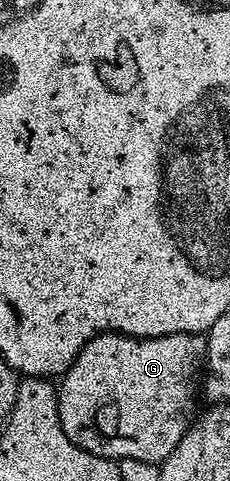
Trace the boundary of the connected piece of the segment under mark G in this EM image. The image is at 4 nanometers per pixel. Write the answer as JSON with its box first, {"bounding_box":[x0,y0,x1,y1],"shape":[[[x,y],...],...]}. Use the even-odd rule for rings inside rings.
{"bounding_box":[56,332,208,463],"shape":[[[109,332],[94,336],[81,348],[78,357],[72,361],[72,367],[59,379],[56,403],[62,432],[66,432],[75,446],[81,446],[94,456],[163,463],[170,452],[178,448],[178,440],[182,440],[194,421],[196,394],[198,398],[207,357],[208,339],[204,334],[132,338],[129,334]]]}

